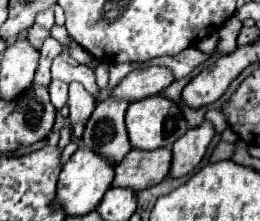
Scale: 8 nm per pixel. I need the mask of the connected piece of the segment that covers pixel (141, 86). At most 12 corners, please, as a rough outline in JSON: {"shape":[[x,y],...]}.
{"shape":[[165,67],[131,71],[111,93],[129,101],[157,95],[175,81]]}

